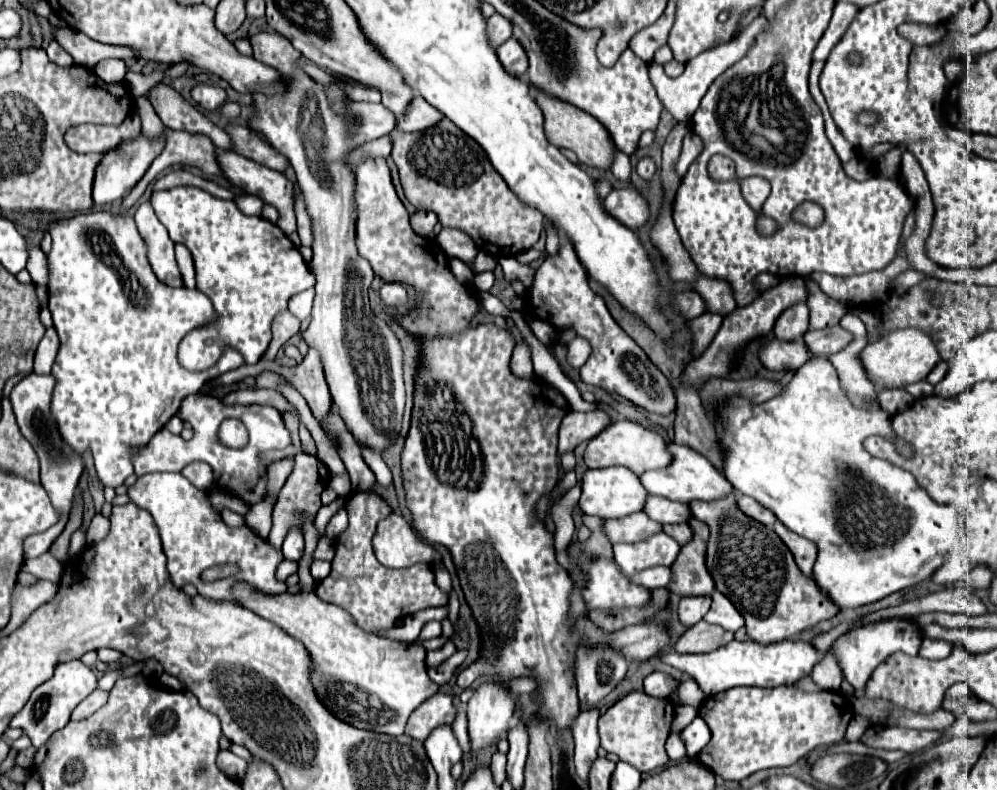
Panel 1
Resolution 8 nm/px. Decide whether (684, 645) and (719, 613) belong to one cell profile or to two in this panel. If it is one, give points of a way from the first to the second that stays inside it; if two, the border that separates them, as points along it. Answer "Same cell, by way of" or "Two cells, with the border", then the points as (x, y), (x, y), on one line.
Two cells, with the border (704, 620), (706, 620), (708, 623), (719, 625), (720, 627), (723, 627), (725, 630), (734, 632)

